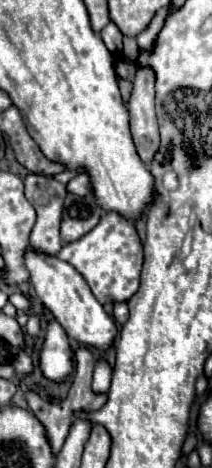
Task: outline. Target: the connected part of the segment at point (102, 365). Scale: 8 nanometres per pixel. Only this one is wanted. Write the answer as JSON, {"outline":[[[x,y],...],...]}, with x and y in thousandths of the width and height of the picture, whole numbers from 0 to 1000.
{"outline":[[[467,765],[448,778],[448,791],[439,791],[439,821],[429,821],[448,842],[495,842],[514,833],[524,799],[533,799],[533,791],[524,791],[514,774],[495,765]]]}

